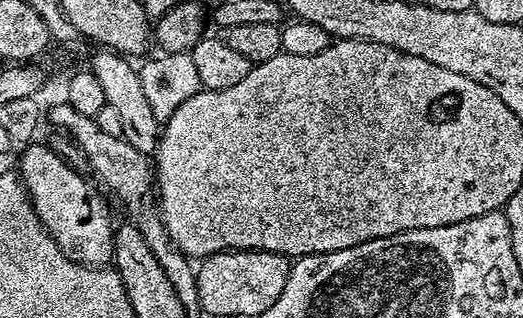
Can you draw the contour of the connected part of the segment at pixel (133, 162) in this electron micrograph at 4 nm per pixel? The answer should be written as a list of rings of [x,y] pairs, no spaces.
[[[64,100],[59,101],[59,106],[51,108],[50,122],[56,129],[63,130],[61,133],[77,146],[83,159],[86,157],[87,164],[94,169],[93,177],[103,187],[106,185],[122,201],[122,206],[126,209],[127,214],[125,217],[134,224],[141,236],[144,236],[153,256],[156,256],[156,260],[178,294],[186,298],[195,297],[197,295],[195,271],[192,266],[189,267],[187,264],[190,262],[189,257],[170,241],[162,223],[162,216],[158,212],[156,176],[152,171],[151,159],[136,148],[132,148],[132,144],[128,144],[128,140],[124,140],[121,135],[104,132],[96,124],[94,118],[84,116],[84,112],[76,112],[76,108],[72,108]]]

